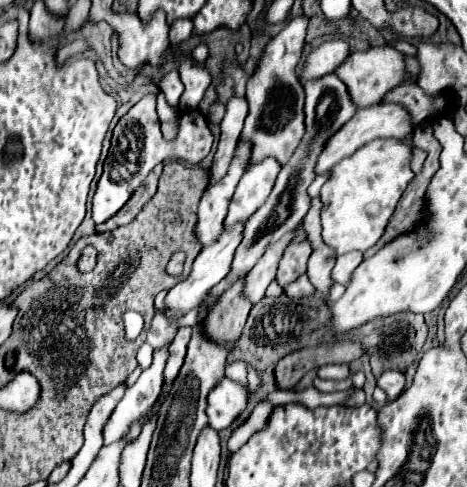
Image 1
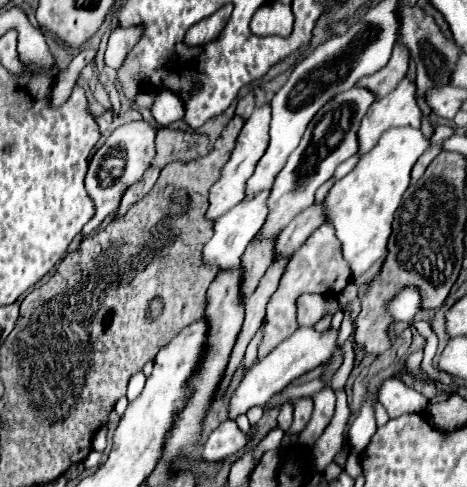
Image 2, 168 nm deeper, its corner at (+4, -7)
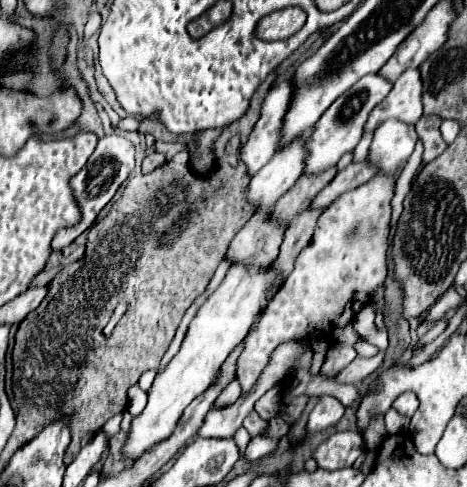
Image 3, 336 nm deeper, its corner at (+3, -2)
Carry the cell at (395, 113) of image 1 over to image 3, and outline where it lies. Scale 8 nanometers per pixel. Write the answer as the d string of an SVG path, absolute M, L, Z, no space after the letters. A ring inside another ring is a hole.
M417 69L405 71L395 83L391 93L371 111L365 131L375 131L387 119L401 119L403 123L417 123L423 115L421 103L421 77Z

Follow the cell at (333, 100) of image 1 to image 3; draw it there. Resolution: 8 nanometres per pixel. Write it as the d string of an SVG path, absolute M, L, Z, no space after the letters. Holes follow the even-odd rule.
M365 75L365 79L359 79L349 91L345 91L345 95L341 95L337 101L333 101L333 105L325 111L325 115L321 115L321 119L315 125L315 133L309 141L309 157L307 157L307 165L305 165L305 173L319 173L325 171L329 167L333 167L339 157L347 151L353 151L355 145L359 143L361 135L363 135L363 125L369 117L369 113L373 111L373 107L377 103L381 103L391 91L391 83L383 77L383 75Z

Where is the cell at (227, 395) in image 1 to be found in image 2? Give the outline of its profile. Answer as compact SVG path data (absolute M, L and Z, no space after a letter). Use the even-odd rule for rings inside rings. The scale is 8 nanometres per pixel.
M224 420L204 442L200 458L204 458L206 462L218 462L222 458L236 456L251 441L248 435L242 434L234 420Z

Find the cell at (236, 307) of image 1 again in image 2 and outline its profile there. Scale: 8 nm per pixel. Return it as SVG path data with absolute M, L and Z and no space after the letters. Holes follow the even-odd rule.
M250 242L242 256L242 276L244 276L244 298L256 290L260 276L264 276L268 264L272 264L274 242Z

